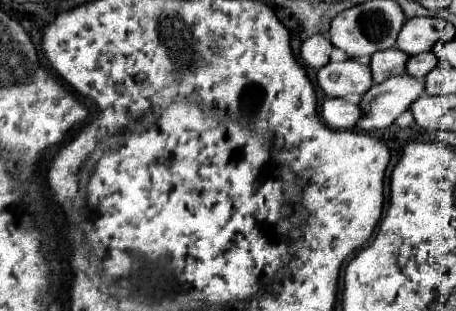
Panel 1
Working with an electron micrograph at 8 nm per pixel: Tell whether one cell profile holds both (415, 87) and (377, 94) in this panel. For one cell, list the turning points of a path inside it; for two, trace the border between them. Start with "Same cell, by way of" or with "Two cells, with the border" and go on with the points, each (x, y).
Same cell, by way of (383, 88)

